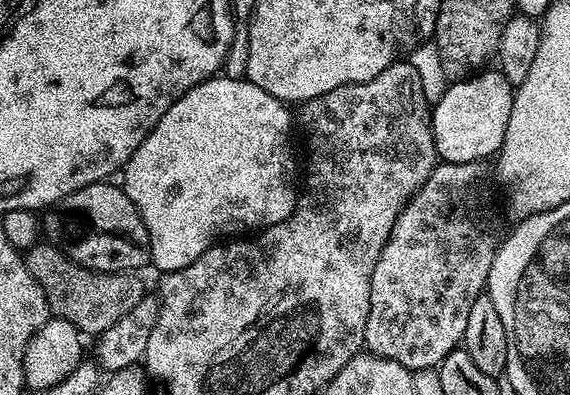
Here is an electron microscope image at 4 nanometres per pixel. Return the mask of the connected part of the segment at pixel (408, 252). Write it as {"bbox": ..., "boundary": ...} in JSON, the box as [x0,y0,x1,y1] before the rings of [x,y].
{"bbox":[364,161,500,372],"boundary":[[[439,161],[435,166],[432,176],[424,180],[424,184],[410,197],[410,203],[398,214],[396,224],[390,233],[390,239],[384,244],[380,252],[380,260],[376,260],[376,268],[372,272],[370,281],[370,307],[368,308],[368,324],[364,328],[366,337],[365,349],[379,358],[387,358],[393,362],[399,362],[411,372],[420,370],[433,370],[441,366],[442,361],[452,351],[463,345],[462,337],[464,328],[468,328],[468,315],[472,304],[476,304],[478,297],[486,290],[488,272],[492,272],[492,260],[496,256],[500,245],[500,233],[498,234],[498,222],[490,215],[490,186],[486,183],[486,177],[490,170],[485,161],[480,162],[443,162]]]}

